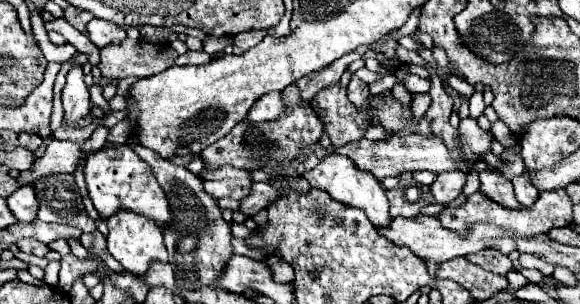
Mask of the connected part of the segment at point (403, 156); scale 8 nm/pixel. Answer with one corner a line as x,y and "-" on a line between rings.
408,134
408,136
394,136
390,140
380,140
380,142
362,138
358,142
336,148
336,152
348,156
356,164
356,168
362,168
362,172
372,172
378,180
384,180
388,176
400,176
404,170
408,170
408,172
430,170
434,174
440,174
446,170
456,170
454,160
448,158
448,150
438,136
426,138
420,134

